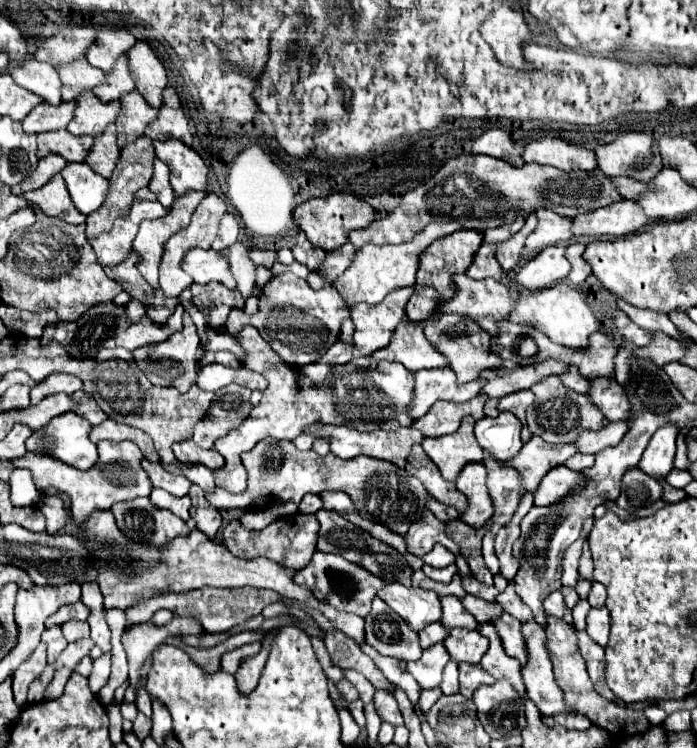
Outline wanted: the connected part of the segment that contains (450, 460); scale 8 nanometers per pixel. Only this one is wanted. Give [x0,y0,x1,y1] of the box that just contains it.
[421,416,485,480]

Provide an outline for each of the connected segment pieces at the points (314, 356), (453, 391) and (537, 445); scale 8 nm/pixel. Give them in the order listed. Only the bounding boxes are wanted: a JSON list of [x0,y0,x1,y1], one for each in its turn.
[[225,272,351,366],[409,368,485,420],[503,436,579,492]]

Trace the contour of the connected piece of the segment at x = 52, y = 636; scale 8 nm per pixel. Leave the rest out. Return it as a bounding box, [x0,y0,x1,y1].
[41,626,67,664]

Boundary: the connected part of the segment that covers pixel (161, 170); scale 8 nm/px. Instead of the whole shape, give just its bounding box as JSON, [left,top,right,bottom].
[149,158,175,208]

